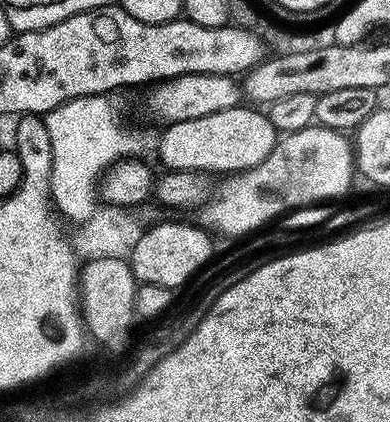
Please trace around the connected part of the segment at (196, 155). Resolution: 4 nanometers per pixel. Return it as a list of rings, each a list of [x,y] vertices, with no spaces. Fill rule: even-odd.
[[[239,107],[228,111],[216,111],[191,121],[175,121],[167,124],[162,137],[157,138],[156,154],[170,171],[193,169],[207,175],[222,173],[233,175],[243,169],[256,167],[274,150],[276,130],[265,112]]]

